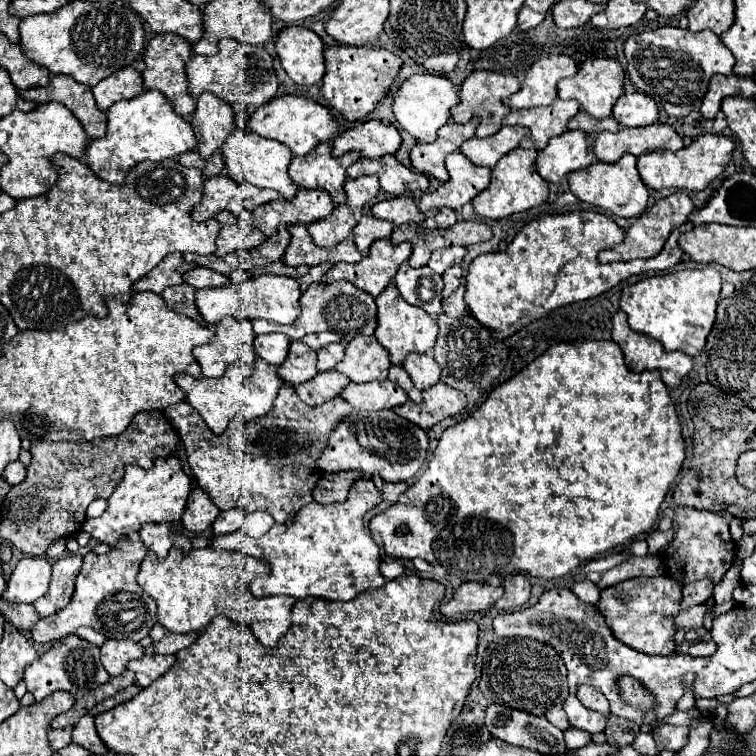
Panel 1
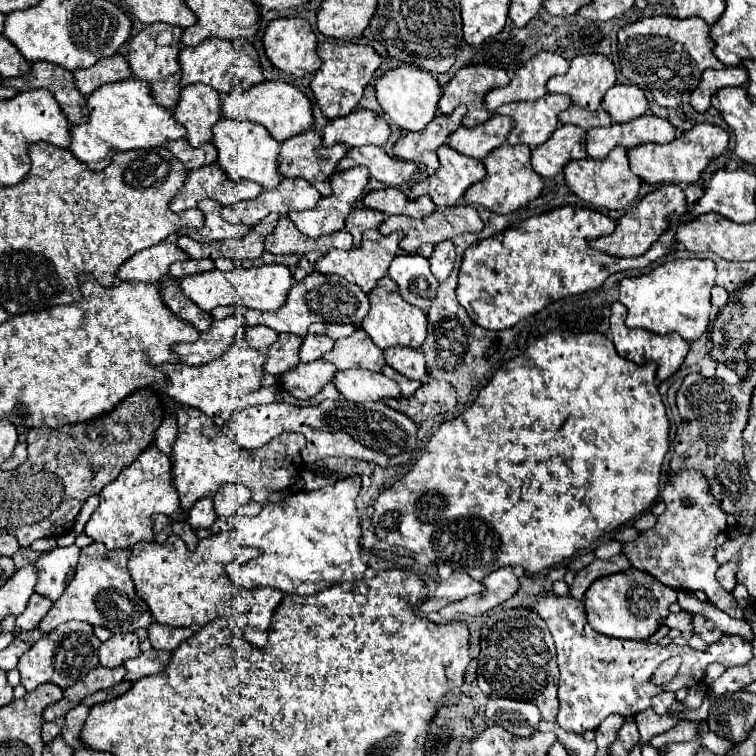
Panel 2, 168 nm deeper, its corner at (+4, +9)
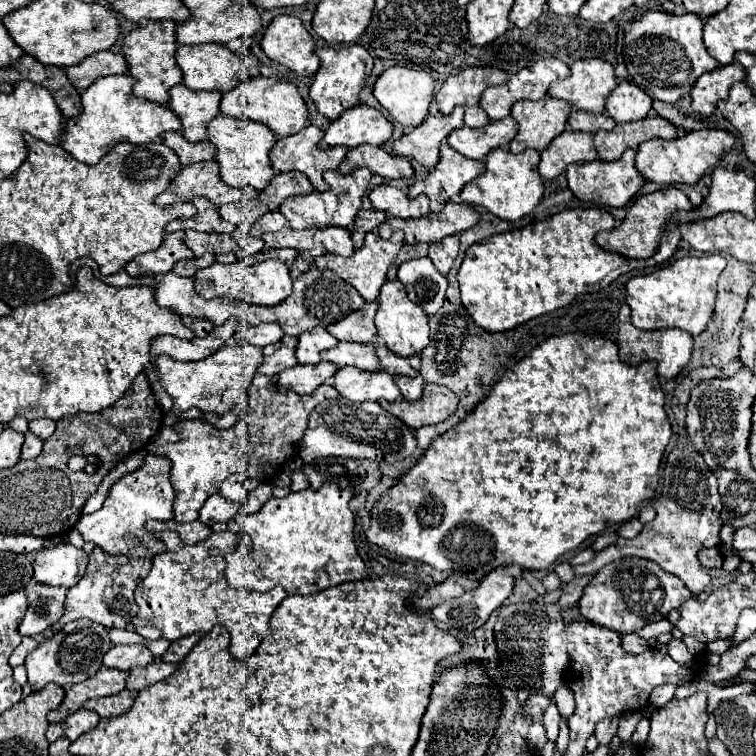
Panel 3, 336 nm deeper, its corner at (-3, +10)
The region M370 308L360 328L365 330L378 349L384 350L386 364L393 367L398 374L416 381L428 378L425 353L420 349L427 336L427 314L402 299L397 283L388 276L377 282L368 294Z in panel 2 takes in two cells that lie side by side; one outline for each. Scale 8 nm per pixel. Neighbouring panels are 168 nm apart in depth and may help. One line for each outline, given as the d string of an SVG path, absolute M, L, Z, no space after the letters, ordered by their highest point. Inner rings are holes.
M388 276L381 278L377 286L367 294L367 298L370 308L359 327L365 330L378 349L387 350L395 346L413 347L413 349L421 347L428 332L427 314L402 299L397 283L393 282L393 279Z
M395 346L384 350L384 356L398 374L422 382L428 378L425 353L420 348Z

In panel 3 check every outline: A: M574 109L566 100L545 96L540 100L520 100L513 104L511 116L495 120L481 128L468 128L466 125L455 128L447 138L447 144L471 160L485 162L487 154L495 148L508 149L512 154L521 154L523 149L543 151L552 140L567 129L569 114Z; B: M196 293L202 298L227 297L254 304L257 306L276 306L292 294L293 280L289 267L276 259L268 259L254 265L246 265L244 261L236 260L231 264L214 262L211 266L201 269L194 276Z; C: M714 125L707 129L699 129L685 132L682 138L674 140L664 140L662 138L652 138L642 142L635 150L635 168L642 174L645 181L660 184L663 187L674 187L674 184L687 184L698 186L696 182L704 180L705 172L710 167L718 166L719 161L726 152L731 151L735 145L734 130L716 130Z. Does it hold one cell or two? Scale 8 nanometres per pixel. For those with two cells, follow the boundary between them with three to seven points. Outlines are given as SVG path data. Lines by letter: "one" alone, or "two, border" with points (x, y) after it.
A: two, border (511, 115), (516, 123), (516, 132), (509, 142), (508, 148)
B: one
C: one

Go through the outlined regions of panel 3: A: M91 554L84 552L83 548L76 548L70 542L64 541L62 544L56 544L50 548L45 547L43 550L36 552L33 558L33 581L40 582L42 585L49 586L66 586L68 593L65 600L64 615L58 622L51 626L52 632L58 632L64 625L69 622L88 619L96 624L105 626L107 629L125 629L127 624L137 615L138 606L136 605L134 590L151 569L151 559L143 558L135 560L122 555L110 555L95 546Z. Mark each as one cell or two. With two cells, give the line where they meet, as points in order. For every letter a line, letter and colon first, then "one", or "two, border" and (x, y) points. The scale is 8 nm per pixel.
A: two, border (89, 555), (83, 574), (76, 583), (68, 588)

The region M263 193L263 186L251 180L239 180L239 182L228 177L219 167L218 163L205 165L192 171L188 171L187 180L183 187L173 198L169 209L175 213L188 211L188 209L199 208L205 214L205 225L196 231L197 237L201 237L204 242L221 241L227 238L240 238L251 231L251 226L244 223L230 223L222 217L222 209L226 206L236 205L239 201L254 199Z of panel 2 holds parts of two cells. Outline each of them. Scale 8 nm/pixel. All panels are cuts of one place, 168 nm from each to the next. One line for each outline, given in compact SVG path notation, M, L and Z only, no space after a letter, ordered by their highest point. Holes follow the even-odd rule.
M213 163L213 165L205 165L205 167L188 171L187 180L177 193L176 198L171 201L169 209L175 213L188 211L188 209L197 208L197 204L207 198L217 201L223 207L233 206L239 201L254 199L261 193L263 193L263 186L259 183L254 183L251 180L239 180L237 182L228 177L218 163Z
M205 199L197 204L205 214L205 225L196 231L197 237L204 242L221 241L227 238L240 238L251 231L251 226L244 223L230 223L222 217L223 206L212 199Z

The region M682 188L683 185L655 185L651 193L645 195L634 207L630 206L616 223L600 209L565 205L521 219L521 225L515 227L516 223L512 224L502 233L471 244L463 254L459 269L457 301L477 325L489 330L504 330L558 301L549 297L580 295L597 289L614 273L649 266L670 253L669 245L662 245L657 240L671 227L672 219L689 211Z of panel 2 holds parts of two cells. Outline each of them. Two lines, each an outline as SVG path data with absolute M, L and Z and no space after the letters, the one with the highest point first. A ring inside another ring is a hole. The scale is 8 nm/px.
M655 185L654 190L645 195L637 205L630 206L627 209L627 213L616 222L616 227L611 234L592 239L589 245L592 249L603 251L613 257L637 258L643 255L658 242L660 235L671 227L672 219L680 217L683 213L689 211L682 188L683 185Z
M560 206L540 215L521 219L520 222L523 223L517 227L515 227L516 223L512 224L502 233L494 234L471 244L463 254L456 298L465 308L469 317L484 329L495 331L509 329L519 321L530 318L531 315L541 311L550 303L558 301L558 299L549 299L549 297L564 298L597 289L614 273L628 269L645 268L671 251L669 245L662 245L659 242L656 242L646 253L637 258L613 257L603 251L592 249L589 245L592 239L611 234L616 227L616 223L603 211L592 207Z

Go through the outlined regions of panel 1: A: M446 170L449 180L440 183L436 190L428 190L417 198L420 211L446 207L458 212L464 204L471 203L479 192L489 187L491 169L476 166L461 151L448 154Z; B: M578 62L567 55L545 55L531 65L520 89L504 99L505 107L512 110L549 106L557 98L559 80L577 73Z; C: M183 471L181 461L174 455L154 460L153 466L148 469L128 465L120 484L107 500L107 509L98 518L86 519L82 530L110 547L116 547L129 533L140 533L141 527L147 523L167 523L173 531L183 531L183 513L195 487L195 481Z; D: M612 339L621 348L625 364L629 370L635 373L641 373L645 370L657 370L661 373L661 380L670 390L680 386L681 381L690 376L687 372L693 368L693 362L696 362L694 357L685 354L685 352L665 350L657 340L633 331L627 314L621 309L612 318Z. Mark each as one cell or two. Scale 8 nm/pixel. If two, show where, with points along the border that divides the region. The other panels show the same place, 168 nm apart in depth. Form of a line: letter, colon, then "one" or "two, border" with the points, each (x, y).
A: one
B: one
C: one
D: one

